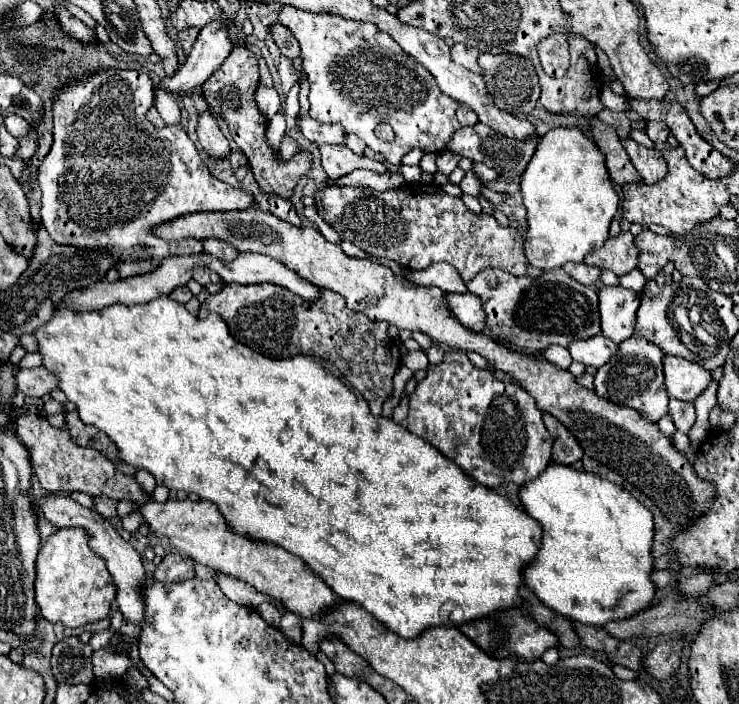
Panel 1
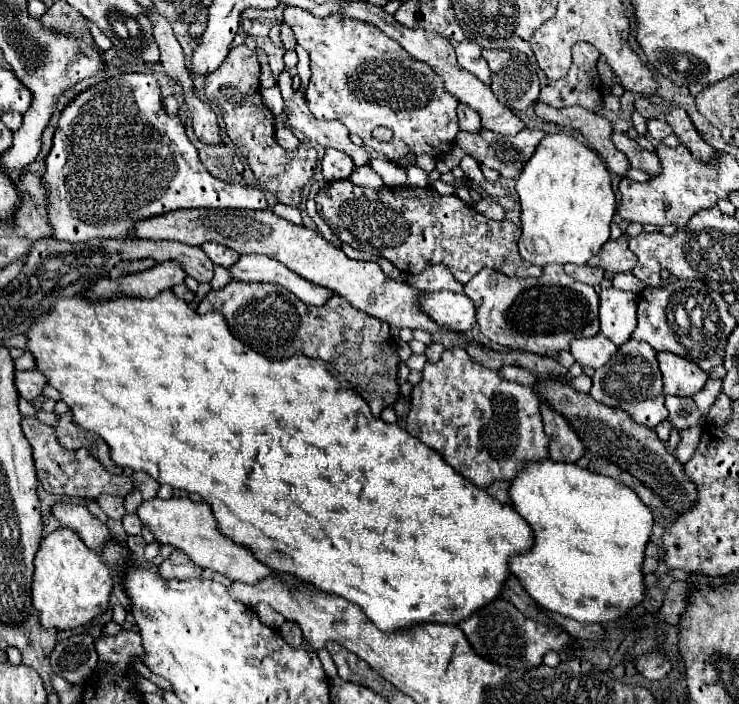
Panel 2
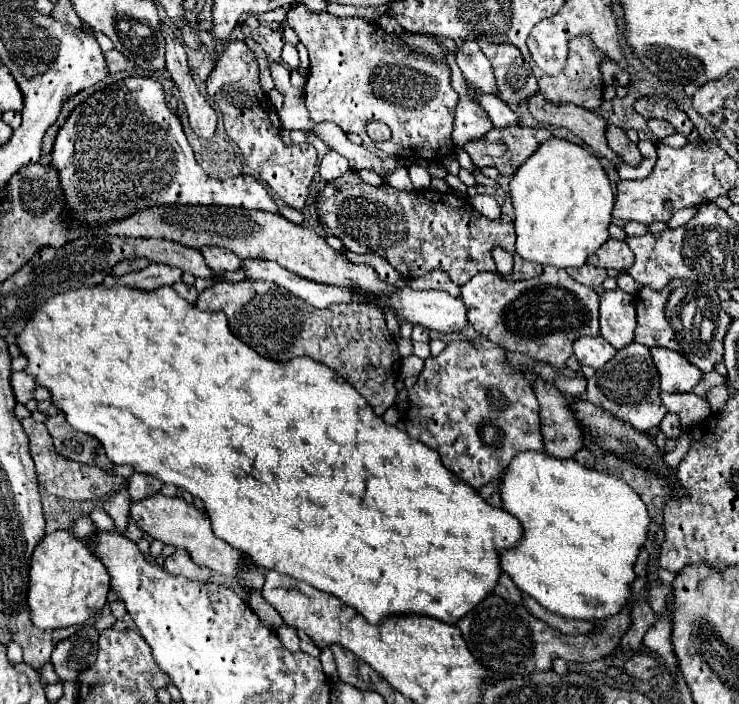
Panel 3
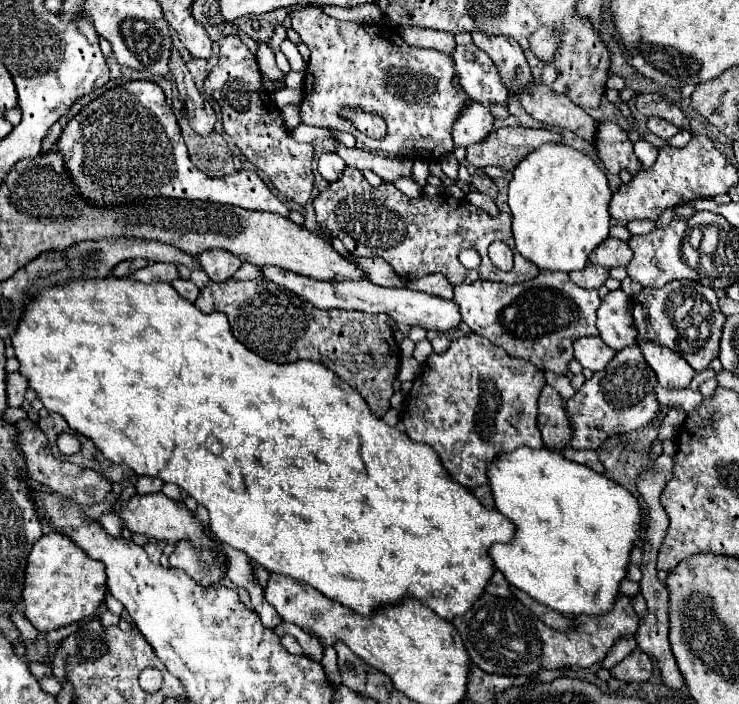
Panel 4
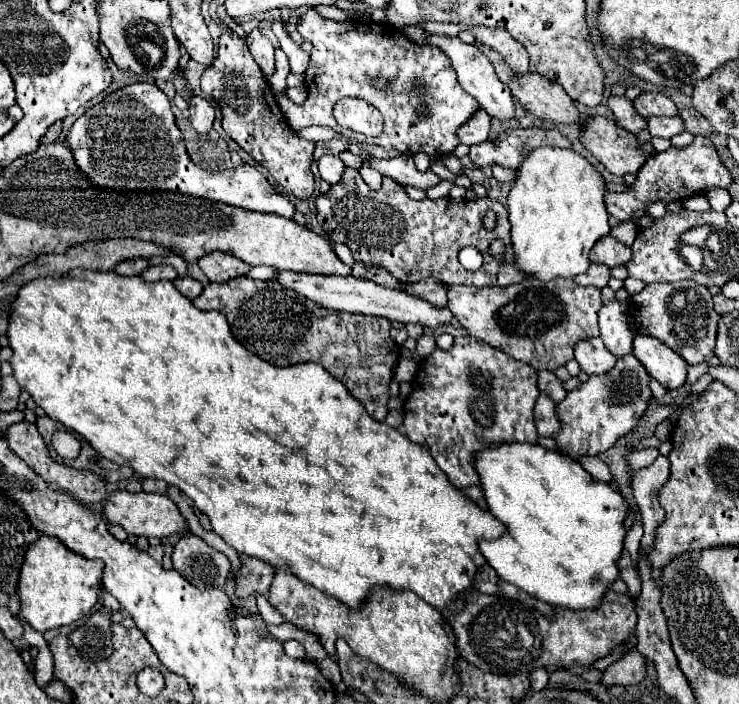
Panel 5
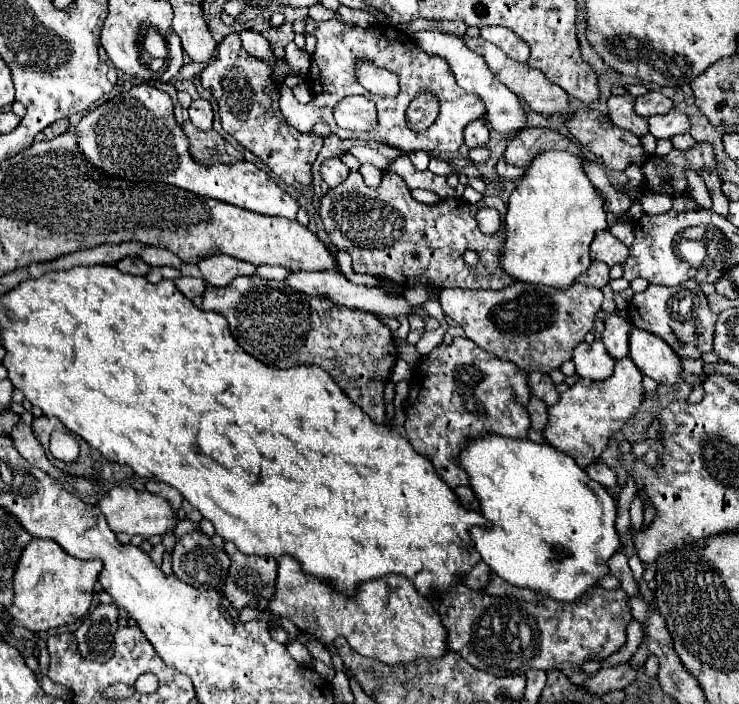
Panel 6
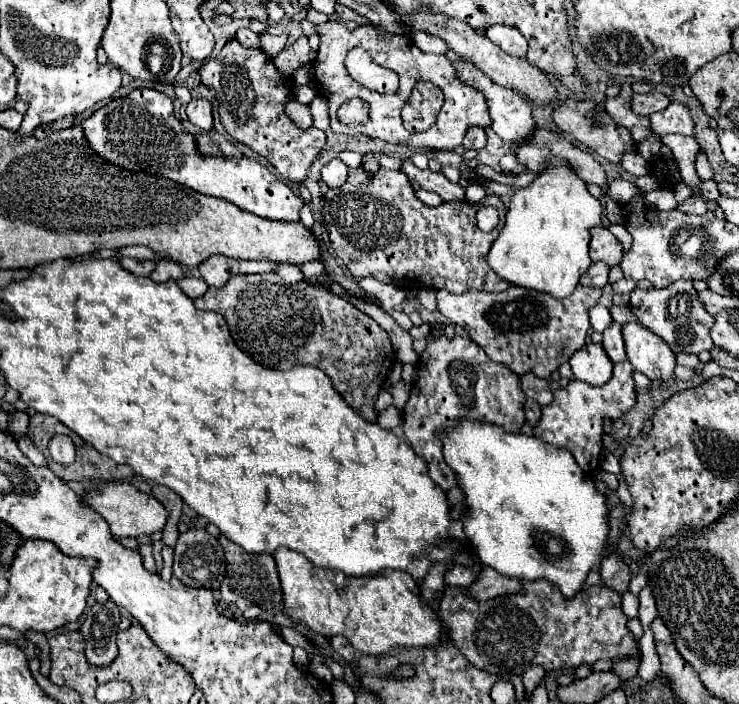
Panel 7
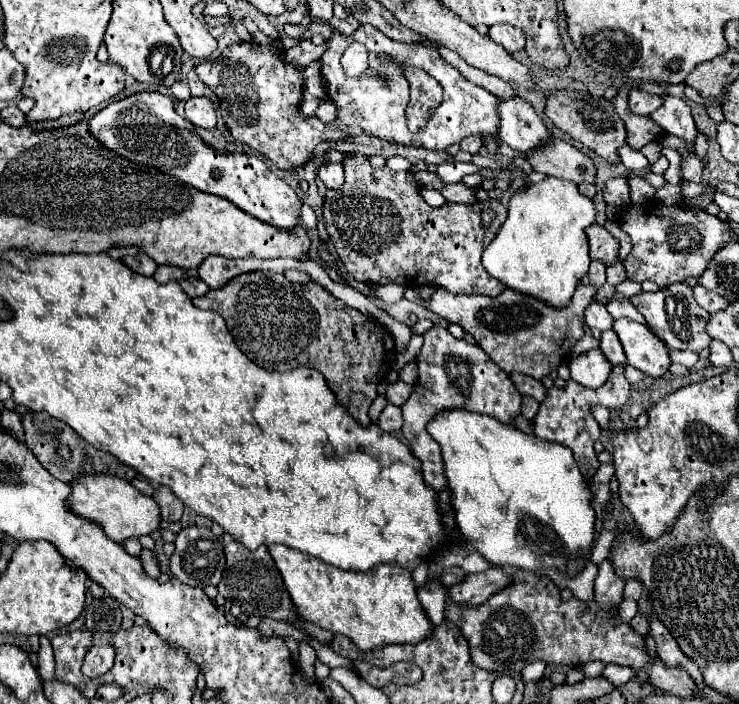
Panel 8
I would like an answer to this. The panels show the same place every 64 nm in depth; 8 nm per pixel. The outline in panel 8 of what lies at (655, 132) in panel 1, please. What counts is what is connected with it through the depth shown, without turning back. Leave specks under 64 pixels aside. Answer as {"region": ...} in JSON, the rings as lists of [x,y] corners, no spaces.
{"region":[[[666,96],[664,106],[660,110],[652,112],[650,116],[668,134],[680,136],[688,142],[694,142],[696,136],[698,136],[696,126],[694,126],[694,118],[690,114],[690,106],[682,98]]]}

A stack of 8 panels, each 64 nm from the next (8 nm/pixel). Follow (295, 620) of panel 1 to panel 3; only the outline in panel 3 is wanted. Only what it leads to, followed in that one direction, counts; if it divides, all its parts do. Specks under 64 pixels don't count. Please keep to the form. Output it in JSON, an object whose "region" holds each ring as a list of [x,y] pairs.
{"region":[[[282,624],[278,630],[278,636],[280,636],[280,640],[282,640],[282,644],[290,650],[290,652],[296,652],[298,650],[298,644],[300,644],[300,638],[298,638],[298,632],[296,632],[296,628],[292,628],[292,626],[288,626],[288,624]]]}

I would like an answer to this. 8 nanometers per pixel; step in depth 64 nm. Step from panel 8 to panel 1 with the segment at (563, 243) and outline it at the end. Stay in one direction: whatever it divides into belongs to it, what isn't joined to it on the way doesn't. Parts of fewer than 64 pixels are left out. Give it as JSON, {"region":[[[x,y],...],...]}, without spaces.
{"region":[[[578,126],[552,128],[540,136],[536,152],[522,174],[522,198],[528,210],[528,238],[524,242],[526,258],[540,270],[556,270],[566,262],[582,262],[582,258],[600,248],[608,238],[610,222],[618,210],[618,194],[612,188],[612,180],[606,168],[606,158],[598,150],[596,142],[588,138]]]}

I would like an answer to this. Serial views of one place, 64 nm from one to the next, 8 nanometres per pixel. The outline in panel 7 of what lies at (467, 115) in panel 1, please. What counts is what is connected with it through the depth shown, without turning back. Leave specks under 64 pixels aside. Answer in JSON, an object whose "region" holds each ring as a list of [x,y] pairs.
{"region":[[[480,126],[468,128],[468,132],[464,136],[464,148],[466,150],[470,150],[470,148],[480,150],[484,146],[486,146],[486,132],[484,132],[484,128],[480,128]]]}

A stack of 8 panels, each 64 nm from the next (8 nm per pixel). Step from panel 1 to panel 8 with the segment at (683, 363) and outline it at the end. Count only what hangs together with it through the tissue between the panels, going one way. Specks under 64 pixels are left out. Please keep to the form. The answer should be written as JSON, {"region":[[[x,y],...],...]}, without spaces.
{"region":[[[628,318],[614,320],[612,326],[624,346],[626,362],[638,370],[642,370],[646,376],[662,378],[670,370],[670,356],[666,344],[652,334],[652,330],[646,324],[632,322]]]}

